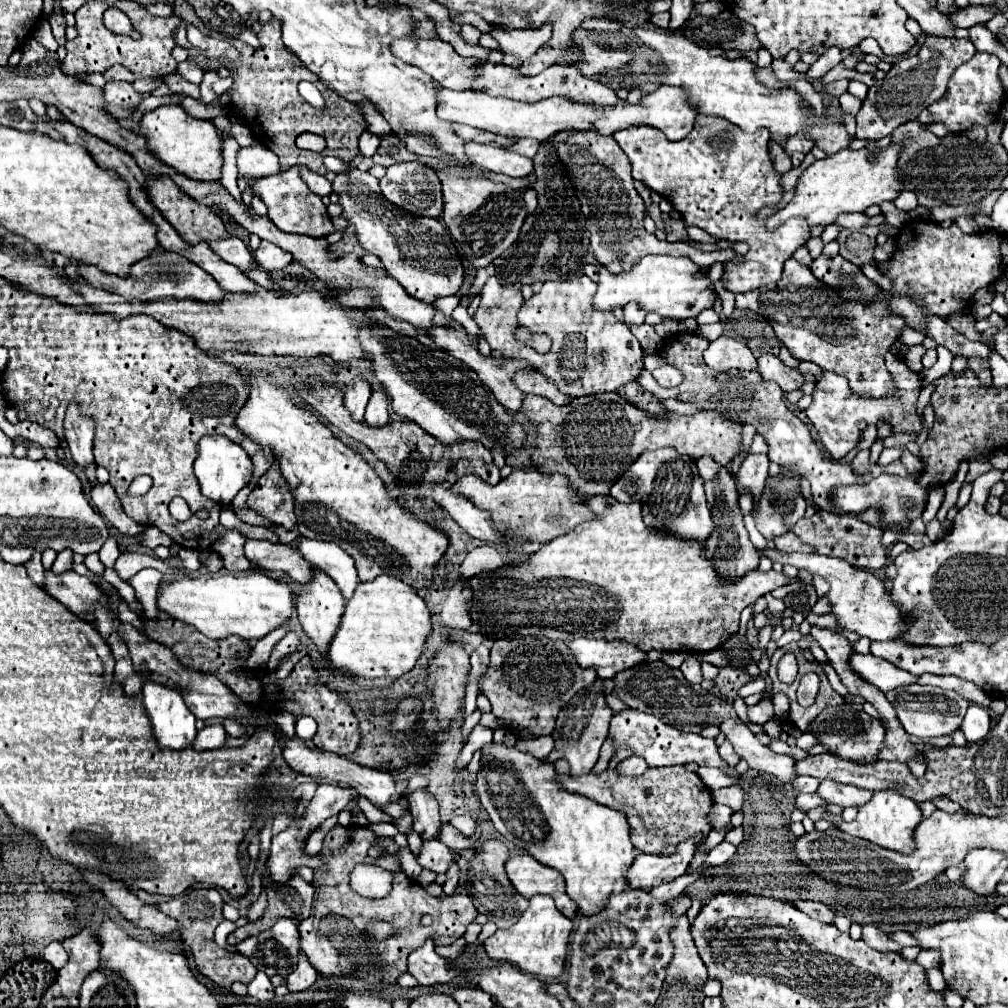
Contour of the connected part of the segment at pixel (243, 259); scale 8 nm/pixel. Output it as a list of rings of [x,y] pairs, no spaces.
[[[228,236],[228,238],[218,238],[218,240],[208,240],[208,246],[212,250],[216,250],[216,254],[228,262],[238,266],[240,270],[246,268],[256,268],[256,262],[252,262],[252,254],[248,252],[248,248],[244,246],[244,242],[236,236]]]

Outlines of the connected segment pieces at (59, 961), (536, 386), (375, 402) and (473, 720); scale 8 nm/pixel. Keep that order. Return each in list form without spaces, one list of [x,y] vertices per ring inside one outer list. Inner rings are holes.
[[[62,940],[50,942],[50,944],[42,950],[42,958],[44,958],[46,962],[50,962],[56,970],[65,966],[69,960],[67,952],[62,948]]]
[[[516,370],[512,376],[512,382],[524,392],[524,394],[540,394],[546,396],[548,400],[556,402],[556,404],[568,404],[570,396],[560,394],[558,388],[552,384],[552,380],[540,376],[538,372],[524,372],[524,370]]]
[[[376,390],[372,392],[370,396],[370,402],[366,406],[366,424],[372,426],[372,428],[382,428],[390,422],[390,416],[388,416],[388,398],[382,390]]]
[[[477,708],[472,714],[465,717],[465,721],[462,726],[462,738],[463,738],[464,744],[466,743],[472,729],[479,723],[481,715],[482,713]]]

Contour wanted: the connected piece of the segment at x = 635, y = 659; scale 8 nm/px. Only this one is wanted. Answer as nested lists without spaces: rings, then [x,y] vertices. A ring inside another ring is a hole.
[[[576,638],[568,644],[568,648],[580,668],[592,668],[600,678],[612,678],[612,674],[644,662],[646,656],[636,646],[624,646],[624,642],[616,640]]]

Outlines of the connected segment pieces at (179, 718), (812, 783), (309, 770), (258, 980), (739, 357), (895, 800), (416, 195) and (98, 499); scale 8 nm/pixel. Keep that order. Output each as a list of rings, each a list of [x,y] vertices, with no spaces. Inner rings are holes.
[[[146,682],[142,702],[160,748],[184,750],[196,740],[196,716],[188,710],[178,690]]]
[[[798,776],[792,783],[792,791],[794,796],[800,793],[816,792],[820,784],[819,779],[810,776]]]
[[[286,738],[282,756],[284,756],[284,760],[286,760],[296,772],[310,774],[310,776],[320,776],[320,778],[330,778],[330,780],[336,780],[336,782],[340,782],[340,784],[354,786],[360,796],[366,796],[366,798],[368,798],[376,808],[380,808],[380,810],[386,808],[386,806],[392,804],[392,802],[402,800],[402,796],[398,794],[396,784],[394,784],[394,778],[392,778],[390,772],[354,764],[354,762],[346,760],[344,756],[338,756],[338,754],[332,754],[332,752],[310,750],[310,748],[304,744],[304,740],[300,740],[300,738],[296,738],[296,740],[288,740],[288,738]]]
[[[258,972],[250,982],[248,982],[248,994],[258,998],[260,1002],[272,1002],[274,1000],[274,988],[264,972]]]
[[[720,336],[718,340],[710,342],[710,346],[704,352],[704,362],[720,372],[730,368],[742,368],[742,370],[756,368],[756,358],[752,356],[750,348],[740,340],[728,336]]]
[[[886,788],[886,790],[874,792],[874,796],[858,808],[858,816],[852,822],[838,820],[838,826],[840,826],[840,830],[848,832],[850,836],[860,836],[864,840],[870,840],[870,842],[890,848],[890,850],[908,852],[908,850],[912,850],[912,830],[918,826],[920,820],[922,820],[922,810],[916,800],[902,796],[894,788]]]
[[[398,162],[398,164],[392,164],[386,168],[386,174],[384,178],[380,178],[380,190],[382,190],[382,196],[414,214],[414,216],[430,216],[430,218],[440,218],[440,212],[442,212],[442,190],[440,190],[440,180],[438,176],[434,174],[432,168],[428,168],[426,164],[420,164],[420,162]]]
[[[96,484],[92,488],[92,502],[98,508],[98,512],[120,532],[126,536],[138,536],[142,532],[142,524],[134,522],[132,518],[126,516],[122,510],[120,498],[116,496],[114,488],[110,484]]]

